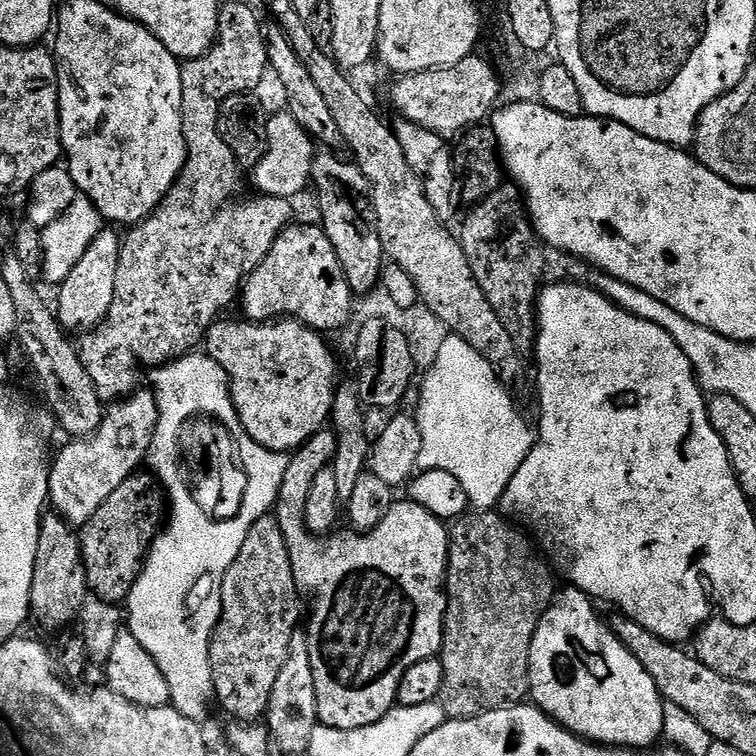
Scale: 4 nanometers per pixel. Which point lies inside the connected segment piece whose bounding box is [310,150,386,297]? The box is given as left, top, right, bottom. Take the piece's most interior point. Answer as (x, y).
(346, 215)

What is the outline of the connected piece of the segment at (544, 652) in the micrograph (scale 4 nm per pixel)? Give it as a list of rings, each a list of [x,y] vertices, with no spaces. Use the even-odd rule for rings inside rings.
[[[575,586],[553,600],[530,646],[531,703],[590,742],[647,750],[665,735],[666,701],[648,668],[595,607],[592,597]]]

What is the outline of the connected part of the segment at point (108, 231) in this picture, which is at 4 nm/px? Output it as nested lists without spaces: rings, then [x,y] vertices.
[[[101,227],[100,233],[82,254],[74,270],[58,285],[60,292],[54,299],[54,311],[60,321],[60,327],[72,334],[80,334],[85,330],[97,328],[108,316],[110,306],[114,302],[114,278],[118,278],[118,258],[122,236],[115,227]]]

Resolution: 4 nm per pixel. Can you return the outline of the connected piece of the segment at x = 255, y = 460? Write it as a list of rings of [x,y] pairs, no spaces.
[[[193,350],[187,356],[155,369],[154,376],[160,413],[146,464],[151,475],[160,481],[170,511],[162,531],[148,550],[138,582],[134,582],[130,590],[126,620],[160,664],[171,695],[188,704],[204,704],[213,699],[216,691],[216,681],[212,678],[212,636],[222,614],[222,582],[226,570],[234,566],[234,558],[238,558],[238,550],[242,550],[250,526],[254,526],[260,516],[267,516],[275,509],[289,453],[270,450],[246,434],[236,413],[238,406],[232,400],[226,370],[222,370],[212,356]]]

